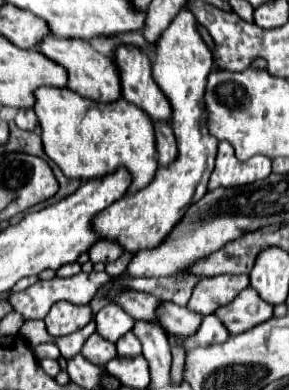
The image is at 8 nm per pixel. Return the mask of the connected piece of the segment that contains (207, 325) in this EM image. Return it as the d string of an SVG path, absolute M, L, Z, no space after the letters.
M203 316L201 326L195 330L193 336L181 336L181 334L167 334L171 346L183 346L185 352L193 350L195 346L213 346L223 344L229 338L227 328L219 322L215 316Z

